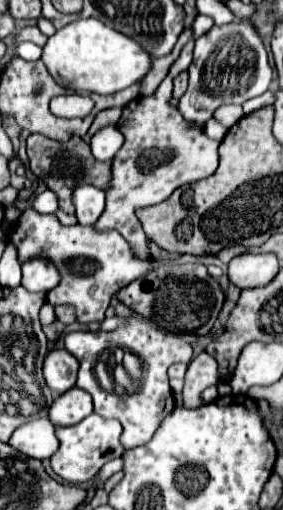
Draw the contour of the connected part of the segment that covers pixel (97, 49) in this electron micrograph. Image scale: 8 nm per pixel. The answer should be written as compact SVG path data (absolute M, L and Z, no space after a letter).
M80 19L56 31L44 45L42 61L48 73L60 85L70 87L78 93L86 91L98 95L112 95L134 85L148 73L152 65L150 55L136 41L106 27L98 19Z

